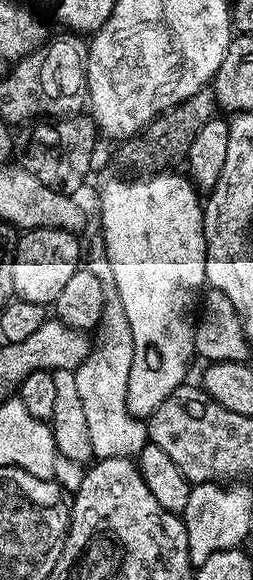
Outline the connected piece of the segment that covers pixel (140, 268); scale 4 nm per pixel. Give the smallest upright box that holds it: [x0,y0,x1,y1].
[99,171,206,419]

